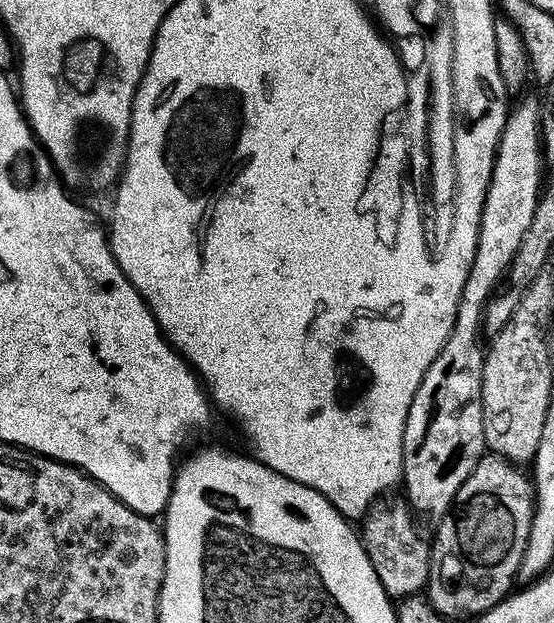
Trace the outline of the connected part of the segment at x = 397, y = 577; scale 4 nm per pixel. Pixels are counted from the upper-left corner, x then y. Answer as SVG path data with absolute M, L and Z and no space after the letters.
M380 497L364 512L358 534L366 553L382 581L382 589L393 600L399 601L405 595L414 595L425 590L428 582L430 547L416 528L417 520L403 498Z

